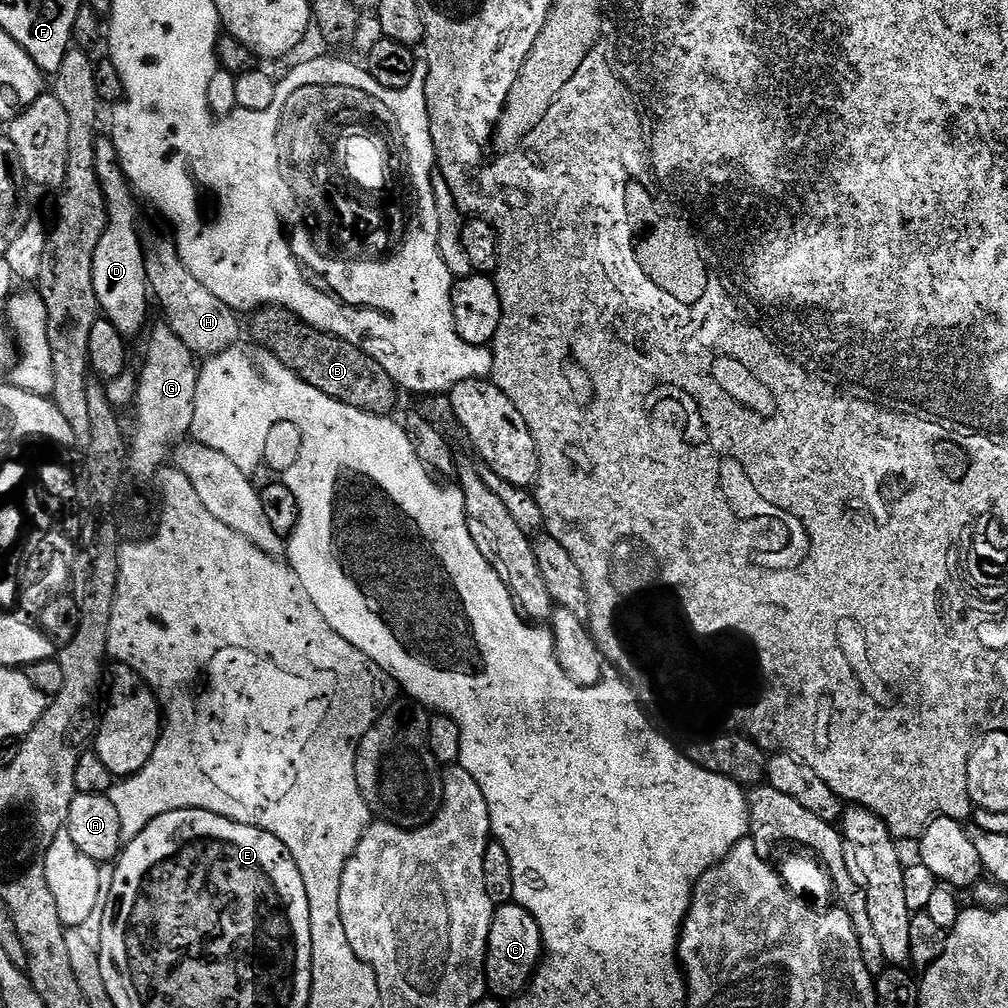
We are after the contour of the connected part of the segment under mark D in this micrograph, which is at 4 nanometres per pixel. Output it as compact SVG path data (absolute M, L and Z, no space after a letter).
M110 138L97 139L96 169L102 194L108 201L108 225L102 234L102 242L98 242L98 250L94 250L94 294L100 304L103 319L109 320L124 337L133 338L143 330L148 318L148 300L150 304L144 244L136 229L137 197L120 168L118 150Z

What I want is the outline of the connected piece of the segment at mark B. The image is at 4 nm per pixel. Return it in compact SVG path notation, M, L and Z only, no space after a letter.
M258 308L251 313L250 319L253 338L265 344L267 355L292 369L295 376L346 406L354 406L375 416L393 415L398 395L396 383L390 374L386 374L386 370L382 370L382 366L378 366L378 362L374 362L374 358L370 358L370 354L334 334L303 324L285 308Z

